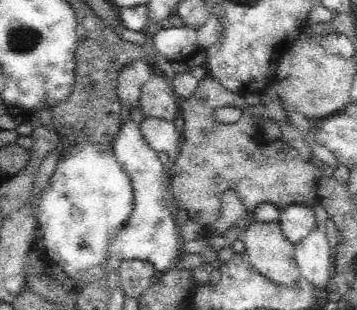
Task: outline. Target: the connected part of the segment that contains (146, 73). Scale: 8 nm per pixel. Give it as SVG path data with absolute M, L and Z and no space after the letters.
M136 59L122 68L117 77L117 96L121 103L129 109L139 107L140 89L144 81L153 73L152 62Z

